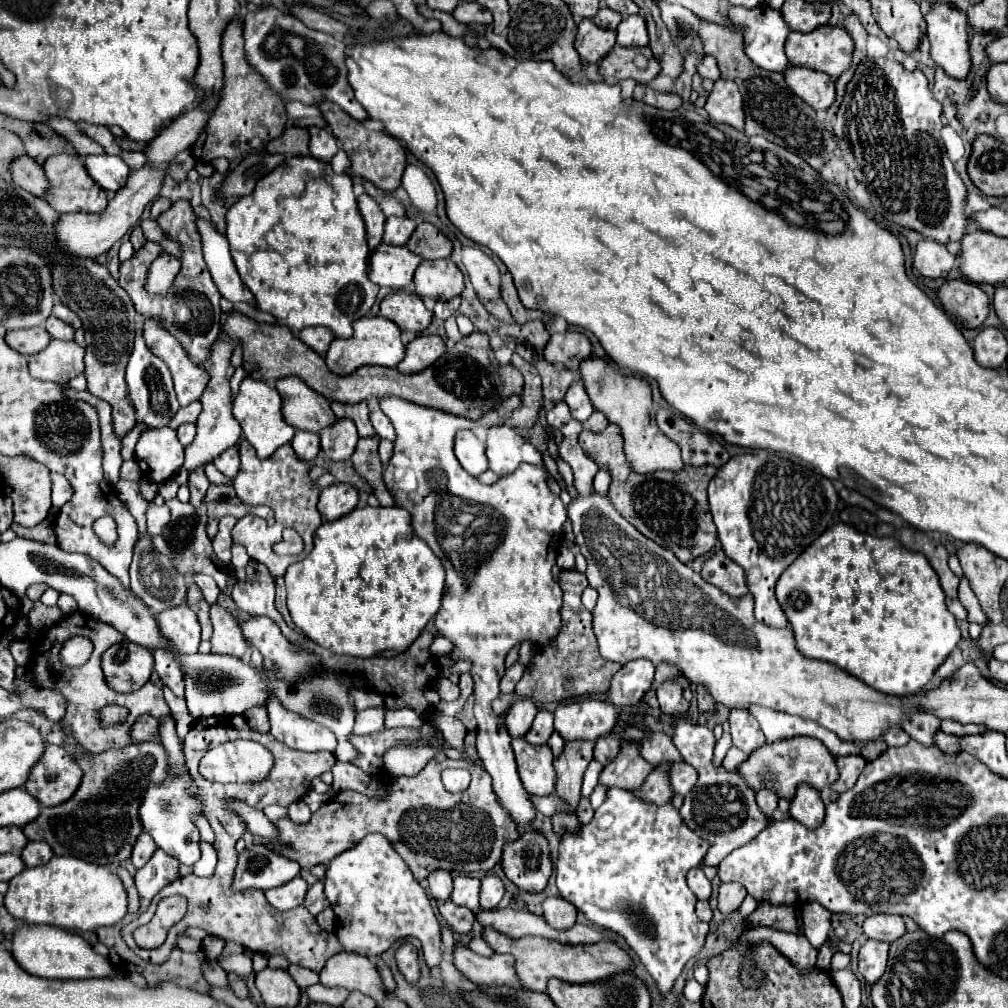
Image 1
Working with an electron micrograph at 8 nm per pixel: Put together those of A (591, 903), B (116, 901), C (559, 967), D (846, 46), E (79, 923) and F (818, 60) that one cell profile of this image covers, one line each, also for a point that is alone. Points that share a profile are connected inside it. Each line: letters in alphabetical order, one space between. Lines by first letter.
A
B E
C
D F

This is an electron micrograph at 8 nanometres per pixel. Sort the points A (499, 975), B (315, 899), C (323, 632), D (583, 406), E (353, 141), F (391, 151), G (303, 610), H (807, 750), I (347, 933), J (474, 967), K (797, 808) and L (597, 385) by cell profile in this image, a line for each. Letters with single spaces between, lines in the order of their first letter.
A J
B
C G
D
E F
H
I
K
L

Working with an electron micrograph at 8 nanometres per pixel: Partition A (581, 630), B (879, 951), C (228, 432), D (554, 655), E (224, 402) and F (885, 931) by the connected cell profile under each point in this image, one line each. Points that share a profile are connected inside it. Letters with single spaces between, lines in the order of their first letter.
A D
B
C E
F

